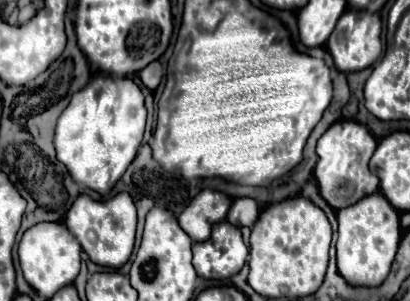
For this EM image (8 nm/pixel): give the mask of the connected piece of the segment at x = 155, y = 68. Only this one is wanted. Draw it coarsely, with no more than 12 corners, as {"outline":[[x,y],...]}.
{"outline":[[149,63],[139,71],[139,79],[153,91],[161,81],[161,63]]}

